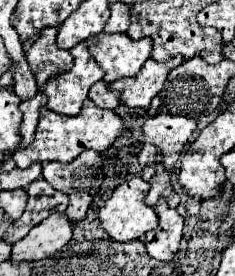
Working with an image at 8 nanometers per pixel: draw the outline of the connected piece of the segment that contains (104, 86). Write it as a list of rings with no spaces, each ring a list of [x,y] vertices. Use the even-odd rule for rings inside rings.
[[[97,82],[91,88],[89,98],[99,108],[117,108],[119,106],[119,94],[113,92],[113,90],[109,90],[109,84],[107,82]]]

